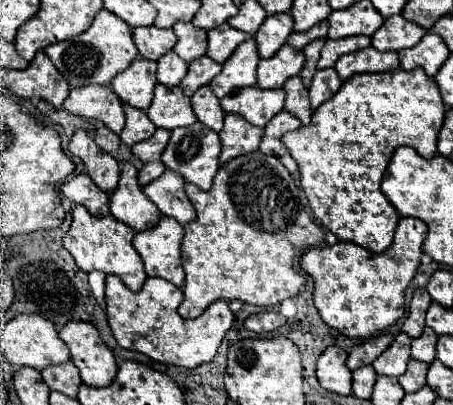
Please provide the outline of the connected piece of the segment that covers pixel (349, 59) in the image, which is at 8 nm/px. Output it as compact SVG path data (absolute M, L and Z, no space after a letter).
M372 46L344 54L334 64L342 82L346 82L352 74L358 74L358 72L386 72L386 70L394 70L398 66L400 64L398 64L396 52L378 52Z

